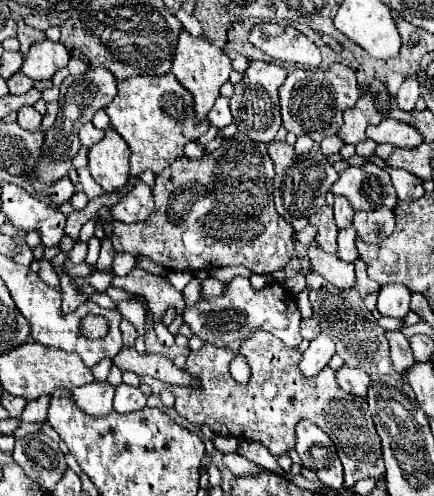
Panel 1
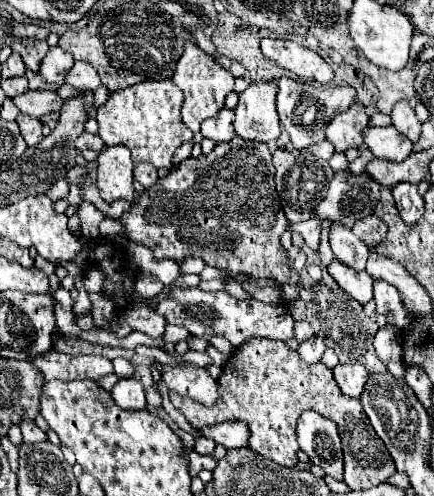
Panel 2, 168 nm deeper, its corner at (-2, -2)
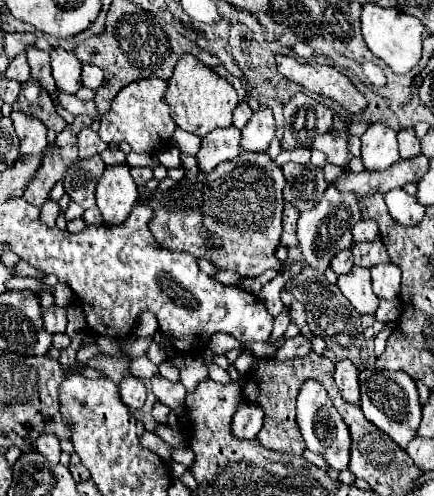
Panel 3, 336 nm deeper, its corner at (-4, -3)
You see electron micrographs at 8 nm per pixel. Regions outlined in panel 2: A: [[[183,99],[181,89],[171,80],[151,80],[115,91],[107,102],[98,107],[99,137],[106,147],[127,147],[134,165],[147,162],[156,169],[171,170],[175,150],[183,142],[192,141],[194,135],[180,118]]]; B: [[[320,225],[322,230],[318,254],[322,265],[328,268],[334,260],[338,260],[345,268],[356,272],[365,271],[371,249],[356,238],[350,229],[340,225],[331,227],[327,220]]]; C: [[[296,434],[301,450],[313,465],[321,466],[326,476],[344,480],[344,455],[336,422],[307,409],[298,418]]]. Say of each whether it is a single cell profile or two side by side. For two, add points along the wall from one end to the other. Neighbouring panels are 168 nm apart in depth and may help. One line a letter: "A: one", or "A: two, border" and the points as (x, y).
A: one
B: two, border (332, 227), (329, 230), (328, 242), (335, 259)
C: one

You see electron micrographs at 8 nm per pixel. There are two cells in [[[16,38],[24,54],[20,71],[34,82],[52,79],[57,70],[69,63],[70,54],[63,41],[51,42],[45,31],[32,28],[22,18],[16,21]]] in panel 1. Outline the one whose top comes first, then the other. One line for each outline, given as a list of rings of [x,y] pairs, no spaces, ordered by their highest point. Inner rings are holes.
[[[17,18],[16,38],[18,38],[18,42],[20,43],[20,51],[22,54],[27,55],[31,44],[46,40],[46,34],[45,31],[36,30],[36,28],[29,26],[29,24],[25,23],[24,19]]]
[[[46,39],[31,44],[23,57],[20,71],[24,76],[36,81],[52,79],[57,70],[69,63],[70,54],[63,41]]]

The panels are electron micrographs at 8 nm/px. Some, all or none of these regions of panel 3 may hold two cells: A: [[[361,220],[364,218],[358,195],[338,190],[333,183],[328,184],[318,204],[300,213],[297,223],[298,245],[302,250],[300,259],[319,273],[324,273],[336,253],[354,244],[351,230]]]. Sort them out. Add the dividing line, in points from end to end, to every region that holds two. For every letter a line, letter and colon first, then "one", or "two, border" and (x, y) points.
A: one

